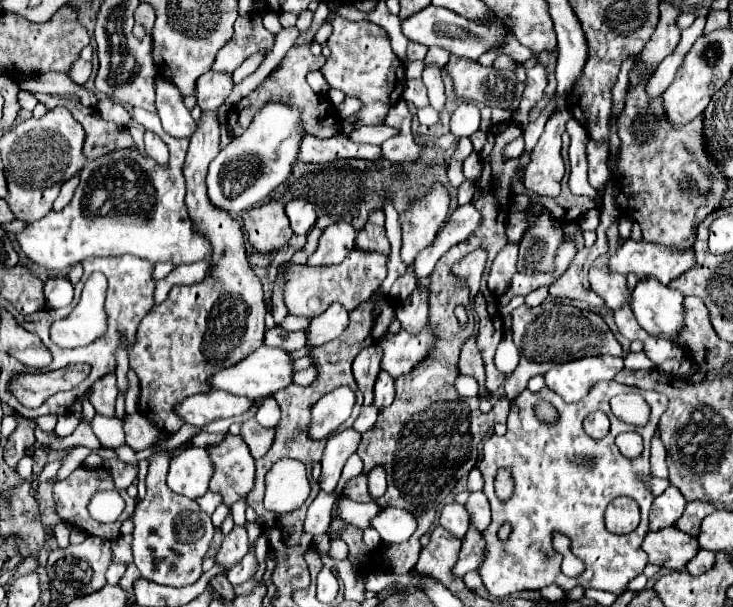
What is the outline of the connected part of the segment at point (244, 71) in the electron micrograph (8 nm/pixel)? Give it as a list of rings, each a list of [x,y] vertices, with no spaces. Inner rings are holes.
[[[263,51],[263,53],[255,53],[255,55],[251,55],[235,73],[233,73],[233,81],[235,83],[241,83],[245,77],[249,77],[251,73],[255,73],[257,71],[257,67],[263,63],[263,59],[265,59],[265,55],[267,55],[267,51]]]

